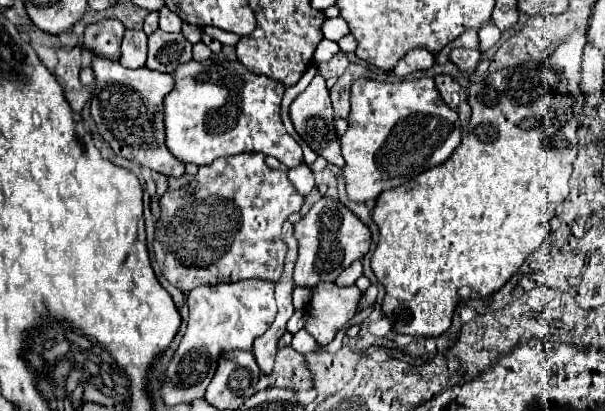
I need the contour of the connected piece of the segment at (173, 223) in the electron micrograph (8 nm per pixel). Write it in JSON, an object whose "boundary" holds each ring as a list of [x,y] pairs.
{"boundary":[[[251,152],[219,158],[209,166],[199,166],[199,172],[195,176],[183,174],[179,178],[171,176],[167,180],[169,188],[161,198],[161,218],[157,222],[159,236],[155,242],[155,252],[159,268],[173,286],[177,286],[181,292],[191,292],[201,284],[237,282],[245,278],[277,282],[277,278],[281,278],[283,260],[287,254],[287,244],[281,240],[281,226],[291,214],[301,210],[305,200],[293,188],[285,170],[269,168],[263,154]]]}

